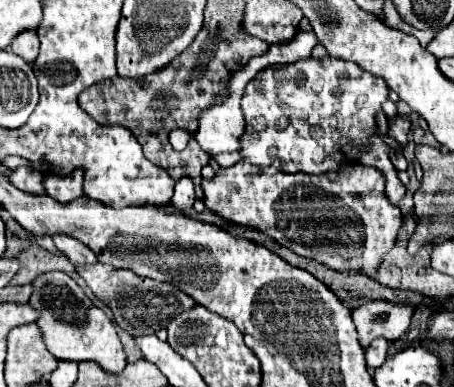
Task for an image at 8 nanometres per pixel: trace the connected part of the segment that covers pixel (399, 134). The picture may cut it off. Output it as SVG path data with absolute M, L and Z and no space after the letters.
M397 115L393 119L389 119L389 135L395 137L399 141L399 145L403 147L407 143L407 131L409 131L411 121L403 115Z

